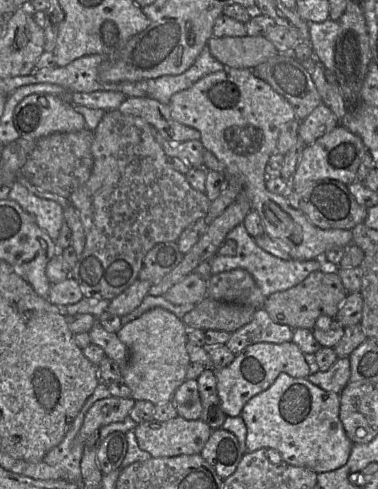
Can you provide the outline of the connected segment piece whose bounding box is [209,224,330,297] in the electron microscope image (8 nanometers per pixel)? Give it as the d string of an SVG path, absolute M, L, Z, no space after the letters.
M243 224L237 225L226 236L226 239L234 240L237 244L236 252L233 256L215 254L210 260L211 275L222 272L243 269L251 274L257 286L267 297L275 292L287 290L302 282L310 273L318 270L327 271L330 268L323 259L313 259L308 261L298 261L293 259L283 260L271 255L261 249L253 237L247 232Z

